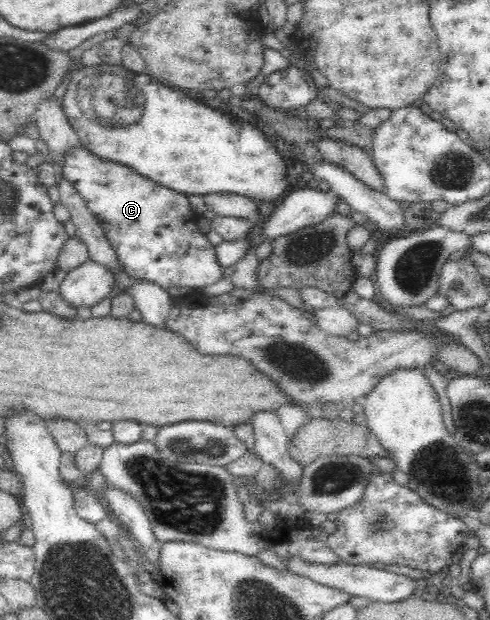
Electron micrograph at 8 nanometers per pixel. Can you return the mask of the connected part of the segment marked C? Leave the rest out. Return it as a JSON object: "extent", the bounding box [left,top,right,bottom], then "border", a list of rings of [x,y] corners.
{"extent":[63,145,222,291],"border":[[[82,145],[63,155],[63,178],[84,198],[132,280],[152,282],[164,291],[173,287],[201,290],[222,280],[216,245],[208,241],[199,224],[191,222],[194,212],[189,195],[158,185],[130,166],[98,158]]]}

